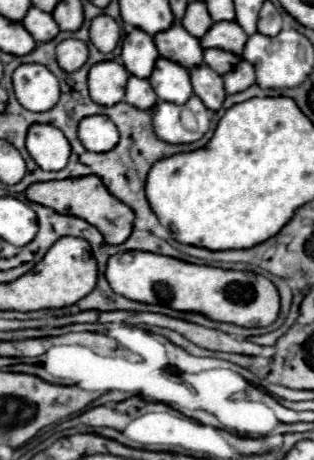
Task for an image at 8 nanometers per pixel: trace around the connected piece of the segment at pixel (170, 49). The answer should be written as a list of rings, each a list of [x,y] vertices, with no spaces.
[[[173,22],[171,28],[157,32],[155,46],[163,58],[179,62],[185,68],[199,66],[203,62],[203,48],[195,36],[191,36],[181,22]]]

